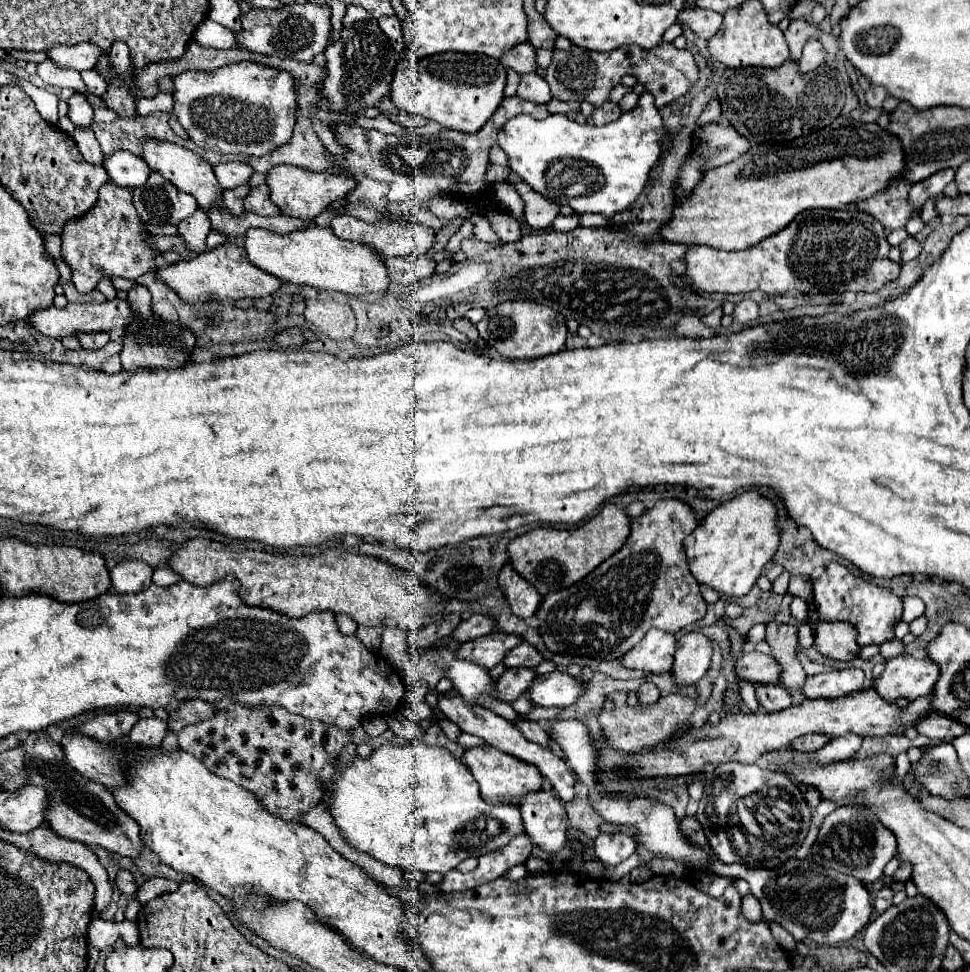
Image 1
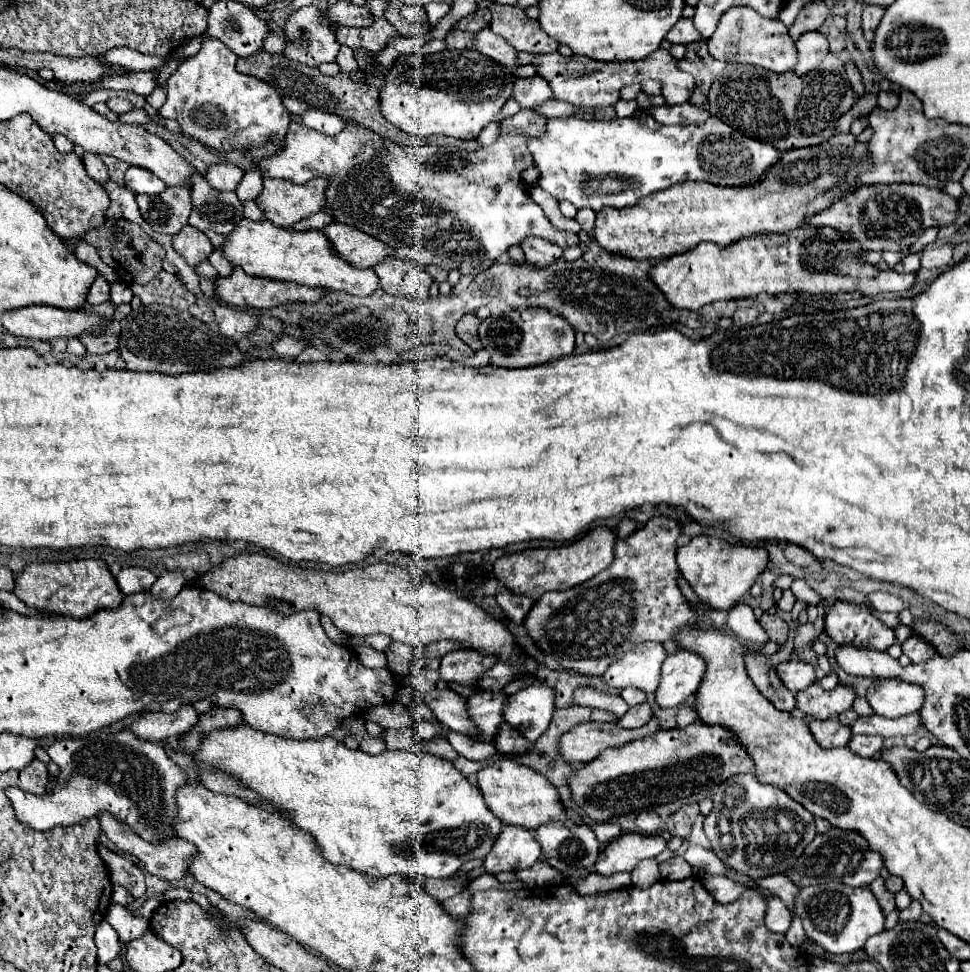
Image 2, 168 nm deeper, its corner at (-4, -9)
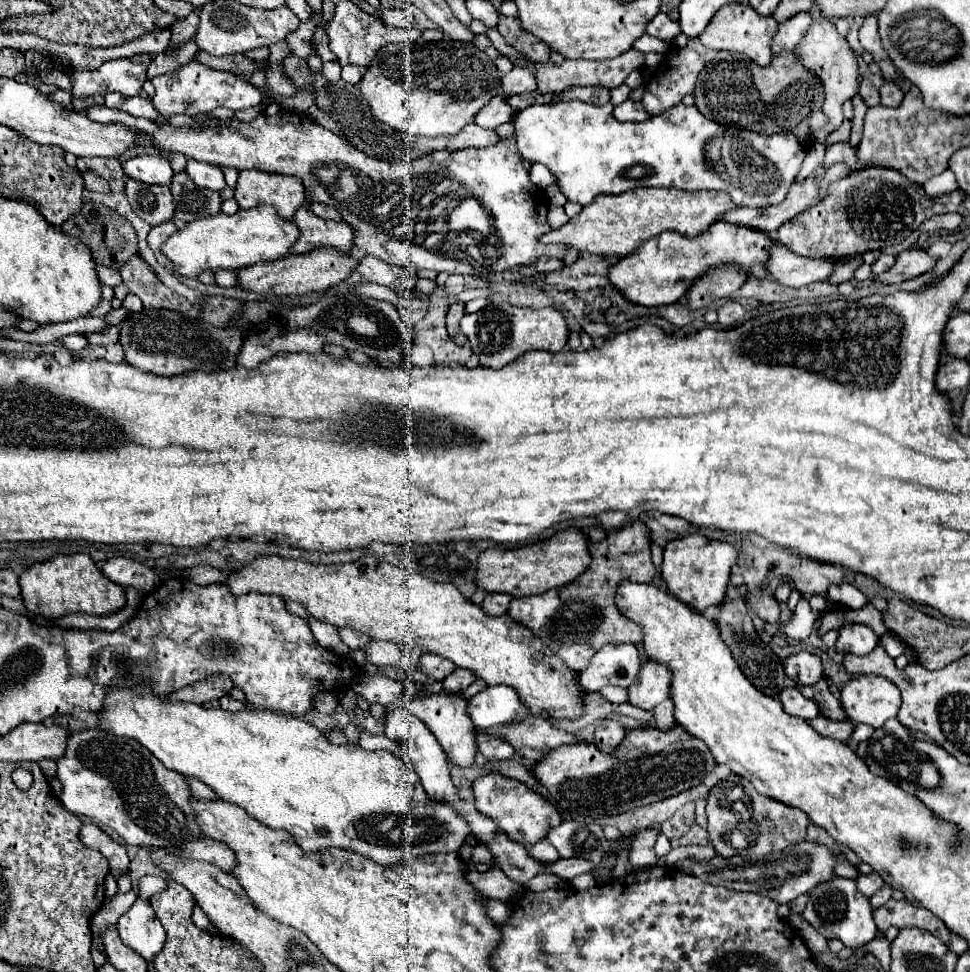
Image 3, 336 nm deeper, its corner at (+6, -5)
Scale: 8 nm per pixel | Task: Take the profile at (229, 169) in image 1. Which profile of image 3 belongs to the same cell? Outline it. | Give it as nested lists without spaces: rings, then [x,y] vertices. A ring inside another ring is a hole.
[[[188,159],[186,165],[186,173],[190,175],[190,179],[204,189],[212,189],[212,191],[222,191],[226,187],[224,175],[220,167],[212,167],[208,163],[200,163],[196,159]]]

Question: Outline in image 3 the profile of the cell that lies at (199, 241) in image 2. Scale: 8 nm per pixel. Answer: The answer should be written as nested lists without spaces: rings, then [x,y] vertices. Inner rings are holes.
[[[166,221],[166,223],[162,223],[162,225],[154,225],[152,229],[150,229],[150,233],[148,233],[148,245],[150,245],[150,249],[154,251],[154,255],[156,255],[156,259],[162,263],[162,265],[168,265],[168,259],[160,253],[160,245],[172,235],[172,233],[176,233],[176,225],[172,223],[172,221]]]

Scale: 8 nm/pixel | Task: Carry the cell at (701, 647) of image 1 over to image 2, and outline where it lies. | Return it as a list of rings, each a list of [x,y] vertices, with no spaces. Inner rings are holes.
[[[678,651],[662,665],[662,681],[656,691],[660,707],[680,707],[686,697],[694,695],[706,673],[704,659],[692,651]]]

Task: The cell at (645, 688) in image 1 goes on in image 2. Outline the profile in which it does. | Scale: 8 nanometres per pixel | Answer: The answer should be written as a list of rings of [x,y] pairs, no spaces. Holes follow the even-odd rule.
[[[644,701],[644,703],[636,705],[636,707],[630,707],[628,713],[618,723],[624,729],[636,729],[636,727],[646,725],[650,719],[652,719],[652,707]]]

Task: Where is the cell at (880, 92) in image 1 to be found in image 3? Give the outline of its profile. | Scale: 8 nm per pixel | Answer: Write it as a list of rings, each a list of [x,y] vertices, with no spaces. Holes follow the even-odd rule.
[[[884,83],[880,87],[880,97],[882,97],[882,105],[898,107],[902,103],[902,99],[904,99],[904,91],[894,83]]]

